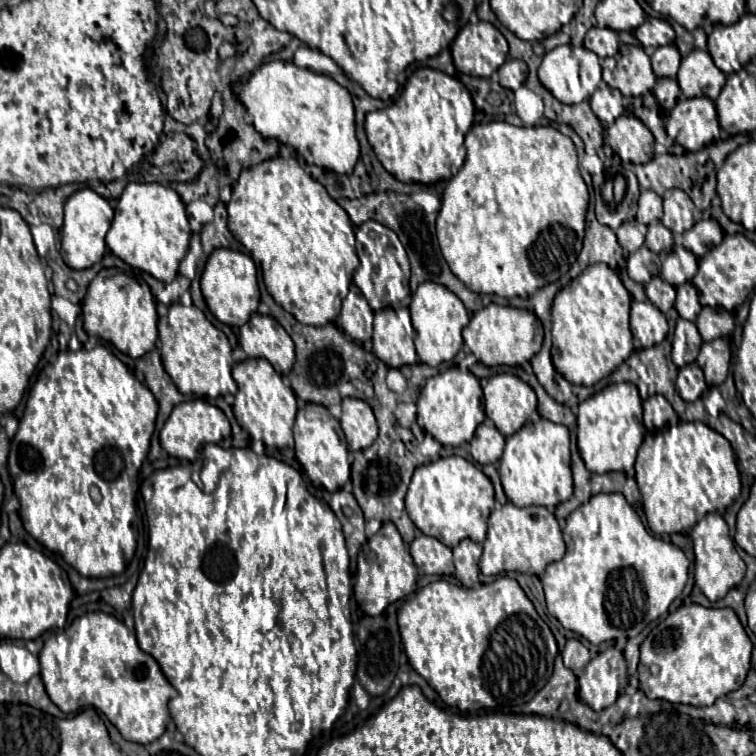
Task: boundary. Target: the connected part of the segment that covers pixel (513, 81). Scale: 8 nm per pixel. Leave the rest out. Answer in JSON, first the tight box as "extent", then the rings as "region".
{"extent":[498,59,526,91],"region":[[[508,59],[504,65],[500,65],[498,69],[498,77],[500,77],[500,85],[506,87],[506,89],[512,89],[516,91],[520,85],[524,85],[526,81],[526,65],[524,61],[518,61],[518,59]]]}

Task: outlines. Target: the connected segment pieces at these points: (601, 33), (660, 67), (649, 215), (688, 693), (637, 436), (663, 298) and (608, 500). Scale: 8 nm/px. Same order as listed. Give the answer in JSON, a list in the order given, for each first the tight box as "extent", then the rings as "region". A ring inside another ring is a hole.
[{"extent":[584,27,618,57],"region":[[[592,27],[584,37],[584,47],[598,57],[614,57],[618,53],[618,35],[612,29]]]},{"extent":[652,45,680,79],"region":[[[666,45],[666,47],[658,47],[652,55],[652,69],[656,77],[672,77],[676,79],[678,67],[680,67],[680,53],[676,49],[676,45]]]},{"extent":[636,191,662,225],"region":[[[642,191],[640,195],[640,201],[638,201],[638,213],[636,213],[636,219],[644,225],[648,223],[654,223],[662,217],[662,197],[656,195],[654,191]]]},{"extent":[640,605,752,707],"region":[[[682,605],[660,621],[640,645],[640,689],[648,699],[706,707],[742,687],[750,671],[750,653],[752,643],[732,609]],[[652,665],[658,667],[654,675],[650,673]]]},{"extent":[578,383,644,477],"region":[[[632,383],[608,385],[578,407],[578,449],[586,467],[594,473],[622,471],[634,477],[634,459],[644,433],[642,399]]]},{"extent":[646,277,676,313],"region":[[[652,277],[652,281],[646,285],[646,295],[648,295],[648,299],[650,299],[662,313],[666,313],[666,311],[670,311],[672,305],[674,305],[676,289],[674,289],[670,283],[666,283],[664,279]]]},{"extent":[542,493,690,645],"region":[[[598,493],[572,511],[566,519],[564,543],[564,557],[558,563],[550,563],[542,575],[546,605],[564,629],[578,633],[592,645],[610,639],[628,639],[642,633],[652,621],[668,611],[670,603],[682,593],[688,579],[690,561],[684,551],[650,535],[622,493]]]}]

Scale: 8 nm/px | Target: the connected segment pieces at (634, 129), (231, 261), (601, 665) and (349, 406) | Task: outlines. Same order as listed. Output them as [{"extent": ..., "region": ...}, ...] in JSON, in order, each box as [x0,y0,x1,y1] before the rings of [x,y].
[{"extent":[608,115,654,163],"region":[[[622,115],[608,129],[608,145],[624,163],[648,163],[654,157],[654,135],[634,115]]]},{"extent":[200,249,260,327],"region":[[[216,249],[212,255],[206,259],[202,277],[200,277],[200,287],[204,301],[212,315],[230,325],[230,327],[240,327],[248,321],[252,313],[256,313],[258,303],[260,303],[260,293],[258,293],[258,279],[256,279],[256,265],[254,261],[232,249]]]},{"extent":[578,647,628,711],"region":[[[608,647],[598,653],[582,671],[578,695],[594,711],[610,707],[618,696],[623,683],[628,683],[626,661],[622,651]]]},{"extent":[340,397,378,451],"region":[[[348,397],[342,401],[340,425],[346,435],[346,443],[348,443],[350,451],[366,449],[378,437],[376,417],[374,417],[370,405],[362,399]]]}]

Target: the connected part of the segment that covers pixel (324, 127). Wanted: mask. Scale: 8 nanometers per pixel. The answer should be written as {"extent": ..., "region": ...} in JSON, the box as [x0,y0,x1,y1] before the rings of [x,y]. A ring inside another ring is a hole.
{"extent":[234,61,360,175],"region":[[[268,61],[244,81],[234,83],[236,99],[252,117],[254,129],[264,139],[290,145],[308,165],[318,165],[332,173],[350,175],[360,157],[354,131],[354,105],[350,93],[332,77],[300,69],[292,61]]]}

